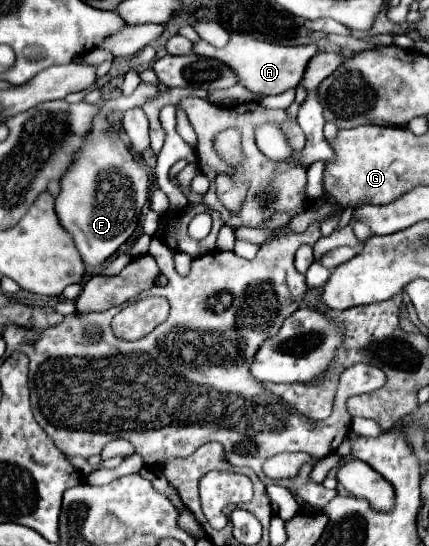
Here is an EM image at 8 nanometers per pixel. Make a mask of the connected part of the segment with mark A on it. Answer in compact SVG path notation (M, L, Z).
M233 34L225 48L215 48L215 46L199 40L193 44L193 52L199 56L223 60L225 64L235 68L235 74L239 76L243 86L247 86L253 92L269 96L269 94L281 94L289 88L295 88L303 80L303 72L307 70L311 56L315 56L319 52L319 46L317 44L277 46L277 44L255 40L251 36L245 36L245 34Z

